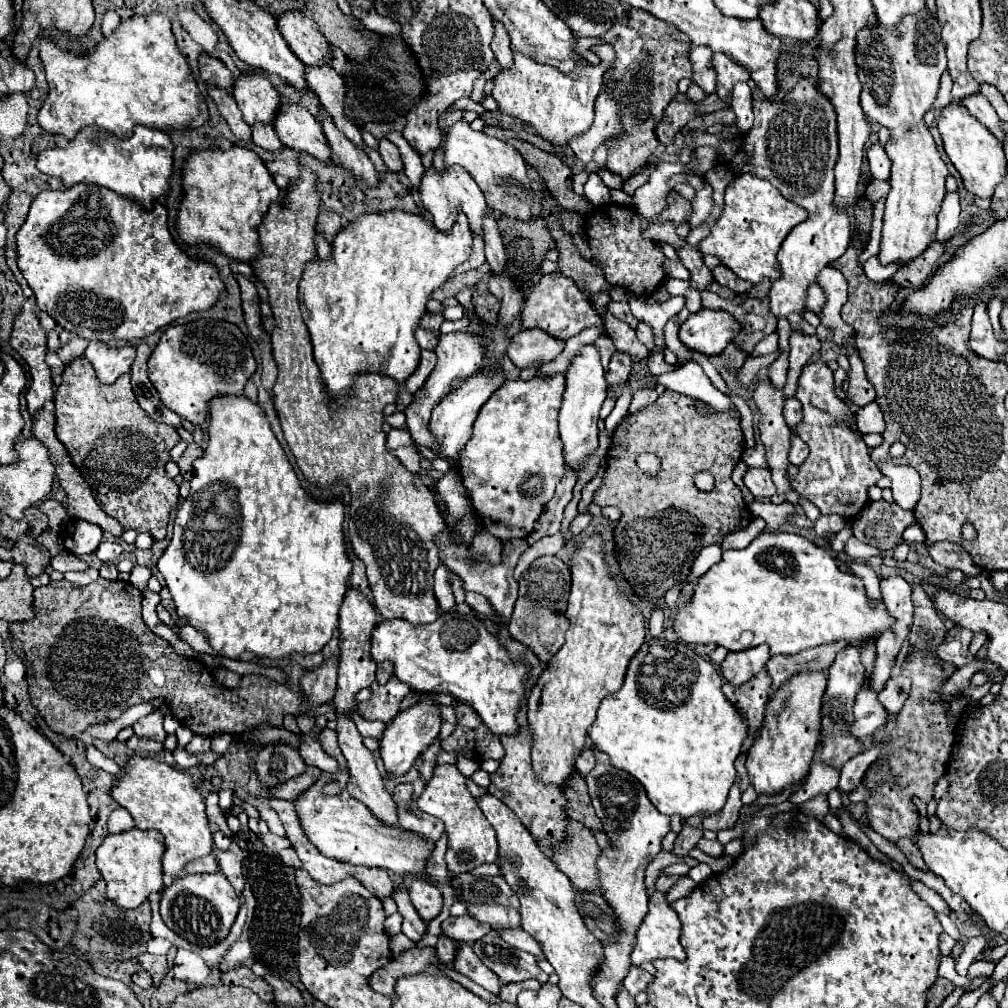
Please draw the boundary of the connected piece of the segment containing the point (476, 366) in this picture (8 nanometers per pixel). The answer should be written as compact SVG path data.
M472 319L470 327L462 329L462 331L456 331L456 333L448 333L448 335L442 335L440 337L440 343L436 347L436 355L438 355L438 363L434 367L434 371L430 373L430 377L426 379L424 387L420 391L414 393L414 399L412 403L406 407L406 423L408 423L408 429L410 429L410 435L416 439L418 445L424 445L424 447L432 447L432 435L428 431L428 421L430 421L430 411L436 407L436 403L442 401L442 397L446 397L448 393L452 393L454 385L452 381L454 379L468 379L472 373L480 371L482 369L482 349L480 349L480 337L470 337L468 333L474 331L480 335L480 319Z

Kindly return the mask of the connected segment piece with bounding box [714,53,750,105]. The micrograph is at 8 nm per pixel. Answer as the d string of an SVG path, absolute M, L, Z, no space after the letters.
M714 53L714 67L718 73L718 97L730 105L732 103L732 89L736 83L740 81L748 81L750 75L746 73L744 67L732 63L730 57L726 57L724 53Z

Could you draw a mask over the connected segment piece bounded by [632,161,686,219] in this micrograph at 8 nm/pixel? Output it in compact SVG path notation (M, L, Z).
M682 161L658 163L658 167L650 175L650 179L634 191L634 201L632 201L634 209L648 219L654 219L656 215L659 215L666 206L666 193L670 191L670 187L666 185L666 179L674 173L684 171L684 167L686 167L686 163L682 163Z

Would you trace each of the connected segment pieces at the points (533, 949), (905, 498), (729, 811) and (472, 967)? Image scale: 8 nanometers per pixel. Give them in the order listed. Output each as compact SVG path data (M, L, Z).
M508 929L508 931L502 931L502 939L508 941L512 947L520 949L520 951L526 951L526 953L532 953L536 959L542 959L544 957L544 951L540 949L540 943L528 935L526 931L522 929Z
M878 465L880 471L892 479L892 493L894 501L902 509L914 509L920 499L920 475L912 467L898 467L898 465Z
M736 779L736 783L732 785L730 793L728 793L728 799L726 799L726 805L724 809L716 815L716 817L700 817L700 815L695 815L686 819L686 822L694 827L699 827L700 829L708 829L708 831L722 831L722 829L732 829L738 815L740 815L740 807L742 807L742 801L740 801L740 779Z
M456 943L456 961L454 961L454 969L464 973L468 979L472 979L474 983L482 985L484 989L488 989L490 993L498 995L500 991L500 979L496 977L496 973L492 973L474 953L470 943Z

